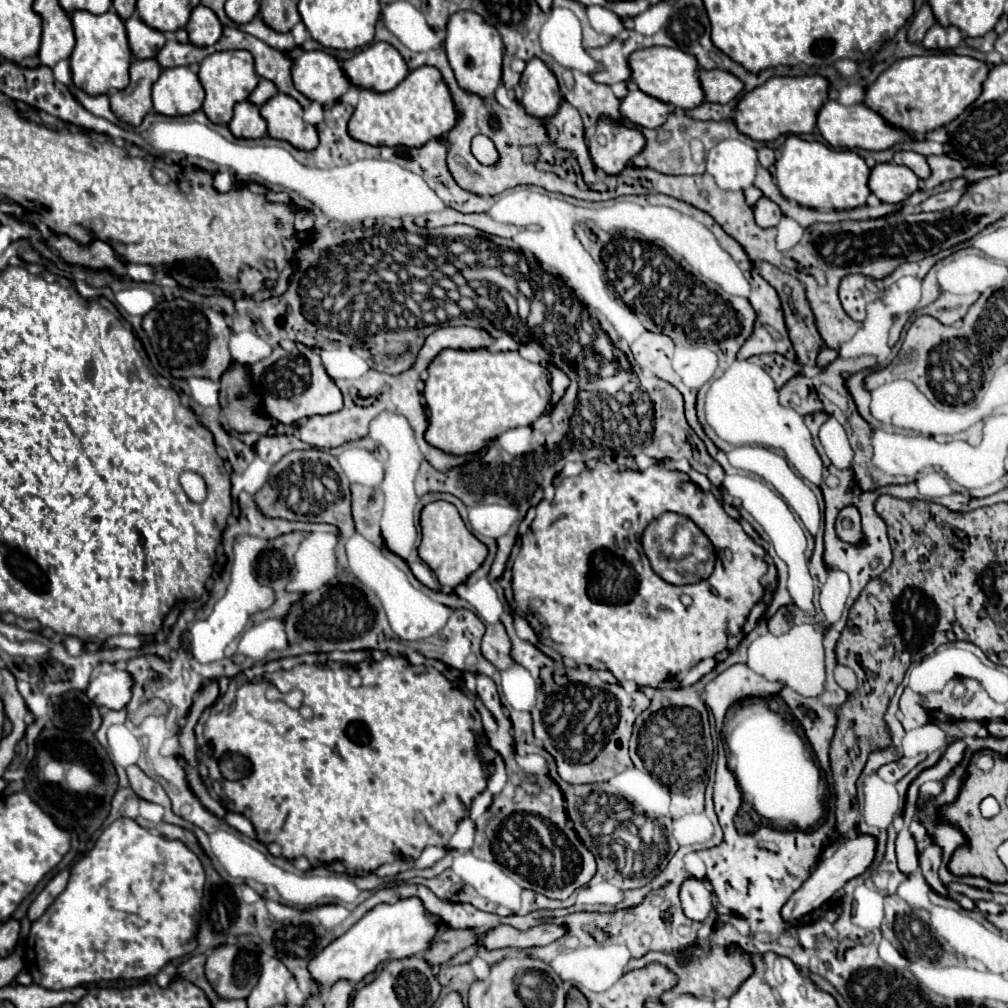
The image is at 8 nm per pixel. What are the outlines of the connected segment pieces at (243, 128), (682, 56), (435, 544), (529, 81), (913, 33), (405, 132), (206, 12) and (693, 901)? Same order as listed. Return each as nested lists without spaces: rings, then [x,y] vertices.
[[[248,100],[238,102],[234,106],[234,118],[230,120],[228,128],[236,138],[246,138],[246,140],[256,140],[266,136],[266,122],[260,116],[260,108],[250,104]]]
[[[662,46],[642,48],[630,54],[628,66],[630,66],[630,82],[634,82],[638,90],[642,90],[644,94],[656,100],[664,100],[664,104],[668,106],[678,106],[686,110],[686,108],[694,108],[704,102],[704,92],[698,80],[696,58],[682,50],[662,48]]]
[[[448,502],[428,504],[420,514],[420,526],[422,526],[422,544],[418,550],[420,558],[432,568],[442,586],[456,588],[458,584],[466,582],[468,576],[484,564],[488,548],[466,528],[454,504]]]
[[[532,58],[526,64],[526,70],[520,78],[520,88],[524,90],[522,106],[530,116],[546,120],[558,112],[562,102],[558,82],[542,60]]]
[[[924,4],[924,6],[914,14],[914,20],[912,20],[910,28],[908,28],[908,40],[910,40],[912,44],[920,44],[922,38],[926,36],[926,32],[928,32],[928,28],[932,28],[932,24],[936,24],[934,14],[932,14],[930,6]]]
[[[420,66],[390,92],[378,94],[372,90],[360,90],[360,100],[350,118],[348,134],[370,146],[420,148],[420,144],[426,144],[428,140],[446,136],[454,128],[456,118],[458,114],[442,74],[432,66]]]
[[[196,6],[192,10],[192,16],[186,24],[186,32],[190,38],[190,44],[196,46],[212,46],[222,36],[222,24],[216,18],[216,14],[206,6]]]
[[[690,878],[690,880],[686,880],[682,884],[682,888],[680,888],[680,900],[682,900],[684,914],[690,920],[704,922],[710,916],[710,912],[714,910],[712,892],[708,890],[706,882],[696,880],[696,878]]]

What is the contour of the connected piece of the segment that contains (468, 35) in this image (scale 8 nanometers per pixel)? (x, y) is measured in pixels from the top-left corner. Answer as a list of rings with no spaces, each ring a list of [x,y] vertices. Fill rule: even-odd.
[[[456,12],[454,16],[450,16],[446,30],[448,30],[446,32],[448,42],[444,40],[444,48],[460,88],[484,100],[494,100],[494,94],[502,80],[502,58],[504,58],[504,46],[496,28],[486,24],[474,12]]]

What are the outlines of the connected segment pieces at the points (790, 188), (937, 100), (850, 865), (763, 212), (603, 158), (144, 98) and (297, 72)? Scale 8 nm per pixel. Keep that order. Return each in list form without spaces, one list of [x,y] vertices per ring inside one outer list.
[[[798,136],[786,138],[774,172],[776,184],[786,198],[814,210],[848,210],[864,206],[870,196],[868,176],[870,168],[856,152],[832,150],[822,142],[806,142]]]
[[[930,54],[902,58],[884,70],[872,86],[868,86],[864,104],[878,112],[890,126],[910,136],[922,136],[952,122],[968,104],[972,104],[982,92],[986,74],[988,66],[968,56]]]
[[[854,834],[850,838],[844,840],[844,844],[834,852],[834,856],[830,858],[824,858],[816,868],[814,872],[810,874],[810,878],[802,884],[802,888],[798,888],[798,892],[792,894],[792,898],[786,902],[784,910],[782,910],[782,916],[788,920],[788,922],[796,922],[800,920],[804,914],[810,914],[812,910],[820,908],[822,904],[826,904],[834,894],[838,894],[842,890],[842,886],[850,880],[850,878],[856,878],[860,874],[864,874],[864,870],[872,864],[874,860],[874,854],[876,854],[876,838],[870,836],[870,834]]]
[[[762,196],[754,206],[754,216],[756,216],[756,224],[760,228],[774,228],[774,226],[778,226],[778,222],[782,218],[782,210],[770,198]]]
[[[600,120],[594,136],[588,140],[590,158],[606,174],[620,174],[636,154],[646,146],[644,136],[636,128]]]
[[[134,60],[130,64],[130,84],[124,90],[110,92],[112,112],[130,126],[140,126],[152,110],[150,88],[158,80],[162,68],[156,60]]]
[[[304,52],[292,62],[292,82],[308,100],[330,108],[352,84],[344,76],[340,62],[326,52]]]

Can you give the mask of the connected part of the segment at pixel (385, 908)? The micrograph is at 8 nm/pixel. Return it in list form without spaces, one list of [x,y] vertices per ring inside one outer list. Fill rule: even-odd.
[[[418,898],[398,900],[392,906],[378,904],[368,910],[346,934],[330,942],[318,956],[314,956],[308,964],[308,972],[312,980],[316,980],[318,988],[330,988],[338,980],[348,980],[356,984],[386,960],[424,954],[438,926],[440,924],[436,924],[436,920],[424,910]]]

